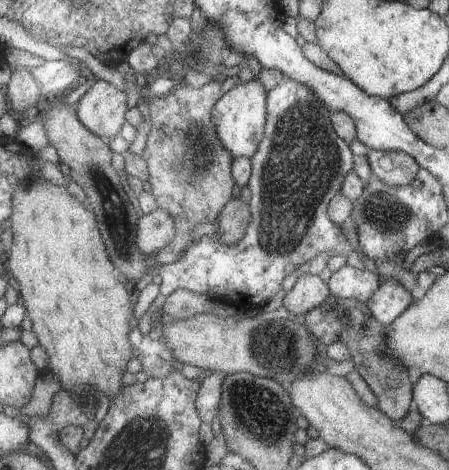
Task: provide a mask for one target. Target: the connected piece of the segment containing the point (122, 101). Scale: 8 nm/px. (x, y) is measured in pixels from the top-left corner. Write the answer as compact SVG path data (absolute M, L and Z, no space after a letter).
M102 80L92 86L92 90L78 102L80 122L96 136L106 136L114 140L126 128L126 112L130 110L130 100L124 90Z

